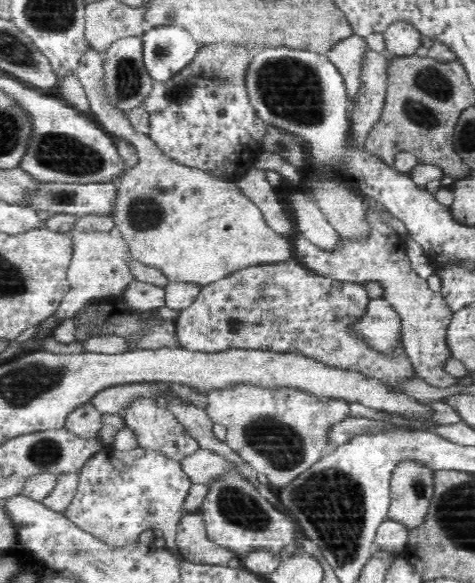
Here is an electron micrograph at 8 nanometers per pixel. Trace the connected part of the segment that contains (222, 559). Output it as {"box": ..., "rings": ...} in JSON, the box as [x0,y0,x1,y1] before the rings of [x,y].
{"box":[176,512,235,565],"rings":[[[193,512],[182,516],[182,519],[178,522],[176,543],[178,548],[177,554],[185,561],[210,565],[227,565],[230,558],[235,558],[233,552],[229,552],[229,549],[211,542],[211,539],[207,536],[204,516],[200,512]]]}

